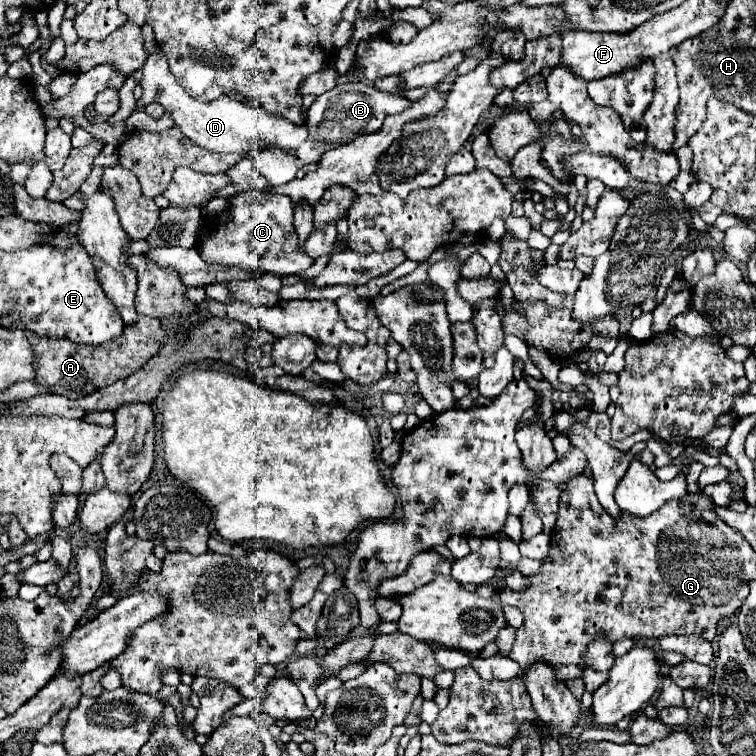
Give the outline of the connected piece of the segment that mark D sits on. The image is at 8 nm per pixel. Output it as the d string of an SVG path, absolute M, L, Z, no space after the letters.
M160 50L152 52L144 64L144 76L140 80L140 86L144 88L142 98L136 102L135 111L142 111L150 102L158 102L168 110L174 118L174 122L180 126L182 134L198 144L200 148L206 148L210 152L240 152L240 154L258 154L262 148L282 148L282 150L294 150L308 138L308 128L304 124L296 126L284 116L270 114L260 106L242 104L240 100L232 100L228 96L220 96L214 102L200 102L186 94L186 90L176 82L172 72L168 70L168 58L162 56Z

